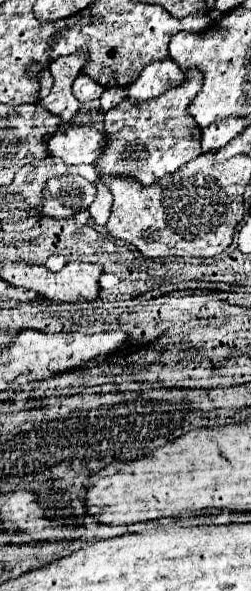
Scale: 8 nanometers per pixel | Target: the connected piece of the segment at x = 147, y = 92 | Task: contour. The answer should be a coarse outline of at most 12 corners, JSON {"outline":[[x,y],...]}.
{"outline":[[170,58],[148,64],[128,86],[132,104],[184,82]]}

